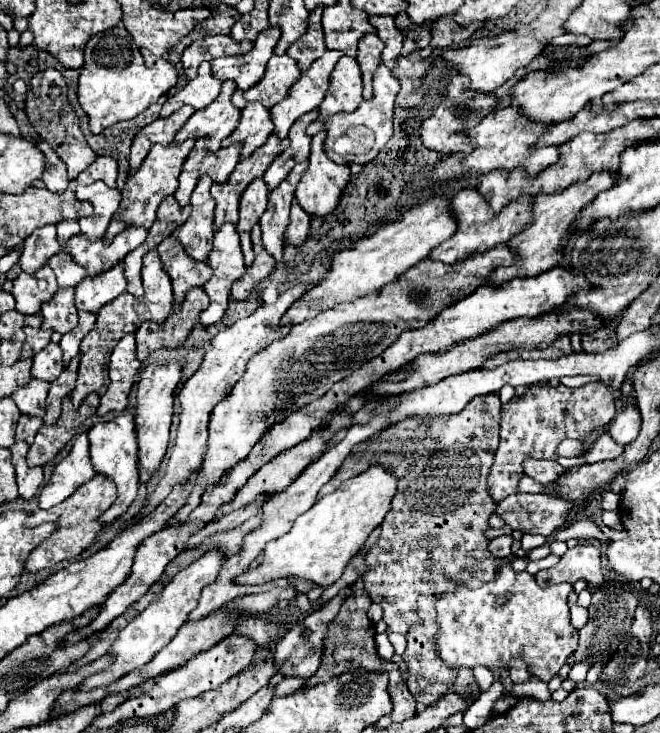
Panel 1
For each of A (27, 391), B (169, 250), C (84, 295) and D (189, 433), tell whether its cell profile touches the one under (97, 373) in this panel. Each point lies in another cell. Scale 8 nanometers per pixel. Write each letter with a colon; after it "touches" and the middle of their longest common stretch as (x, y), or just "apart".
A: apart
B: touches (168, 277)
C: touches (110, 301)
D: apart

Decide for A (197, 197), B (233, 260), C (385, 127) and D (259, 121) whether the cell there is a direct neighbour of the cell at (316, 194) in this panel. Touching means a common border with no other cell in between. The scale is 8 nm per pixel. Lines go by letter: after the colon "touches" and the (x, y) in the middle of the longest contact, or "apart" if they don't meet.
A: apart
B: apart
C: touches (327, 155)
D: apart

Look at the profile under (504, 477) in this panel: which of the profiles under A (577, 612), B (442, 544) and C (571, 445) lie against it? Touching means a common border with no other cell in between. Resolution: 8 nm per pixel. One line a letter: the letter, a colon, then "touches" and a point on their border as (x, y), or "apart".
A: apart
B: touches (494, 455)
C: touches (563, 439)

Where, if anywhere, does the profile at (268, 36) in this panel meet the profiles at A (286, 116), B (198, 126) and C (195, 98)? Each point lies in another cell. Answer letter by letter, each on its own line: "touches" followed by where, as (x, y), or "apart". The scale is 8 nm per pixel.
A: apart
B: touches (232, 80)
C: touches (212, 71)

